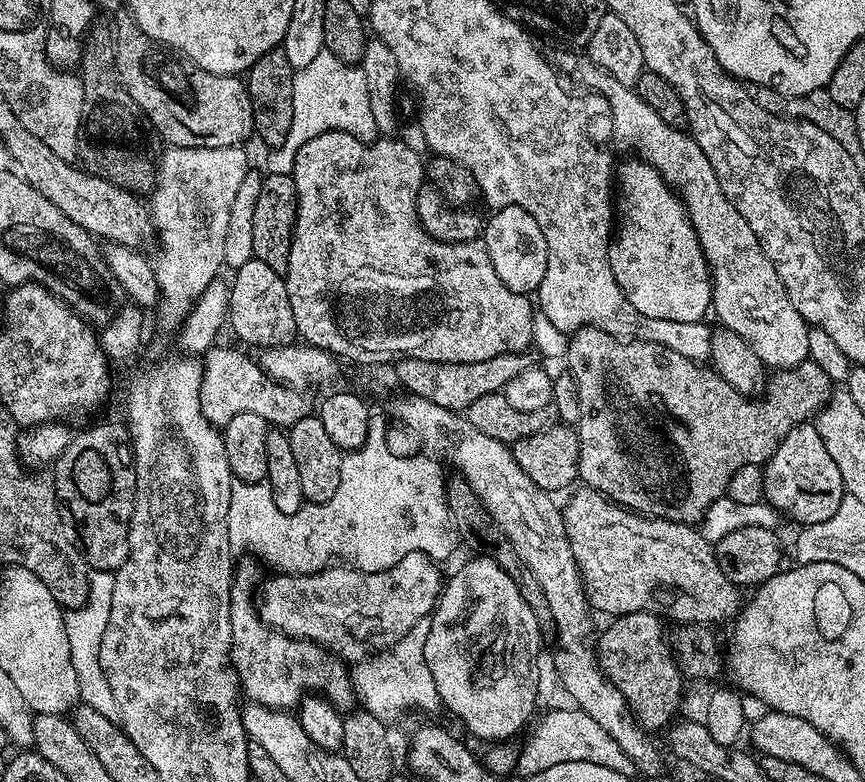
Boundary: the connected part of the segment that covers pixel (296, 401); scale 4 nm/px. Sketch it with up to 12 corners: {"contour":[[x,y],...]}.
{"contour":[[239,347],[202,356],[200,401],[210,423],[258,414],[291,428],[305,393],[272,379]]}

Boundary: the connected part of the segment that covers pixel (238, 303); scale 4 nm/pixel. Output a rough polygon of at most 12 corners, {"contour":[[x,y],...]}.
{"contour":[[252,259],[231,277],[227,323],[256,350],[297,343],[281,273]]}

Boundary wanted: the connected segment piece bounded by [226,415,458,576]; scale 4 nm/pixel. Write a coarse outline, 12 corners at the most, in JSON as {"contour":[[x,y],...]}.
{"contour":[[389,425],[342,455],[334,498],[274,506],[236,482],[226,526],[284,574],[337,561],[445,562],[458,533],[445,469],[399,456]]}

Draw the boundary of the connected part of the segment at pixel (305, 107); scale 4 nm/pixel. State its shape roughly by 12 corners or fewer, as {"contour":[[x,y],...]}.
{"contour":[[323,51],[292,77],[294,118],[269,151],[289,174],[323,132],[378,133],[359,66]]}

